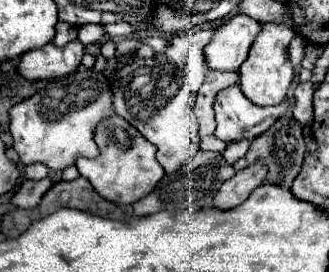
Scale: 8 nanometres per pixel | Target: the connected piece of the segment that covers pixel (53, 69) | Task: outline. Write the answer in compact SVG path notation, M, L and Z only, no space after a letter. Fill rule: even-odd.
M70 41L64 47L54 47L48 43L46 47L28 51L20 59L20 73L26 79L56 79L70 75L78 69L84 55L84 47L78 41Z

